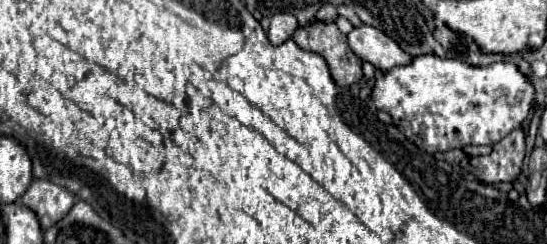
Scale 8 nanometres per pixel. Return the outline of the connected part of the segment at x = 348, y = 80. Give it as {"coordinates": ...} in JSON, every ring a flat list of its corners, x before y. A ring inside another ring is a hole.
{"coordinates":[[311,22,305,28,297,28,293,40,303,50,317,52,327,60,337,86,351,86,363,78,363,60,351,50,347,36,343,36,337,24]]}

